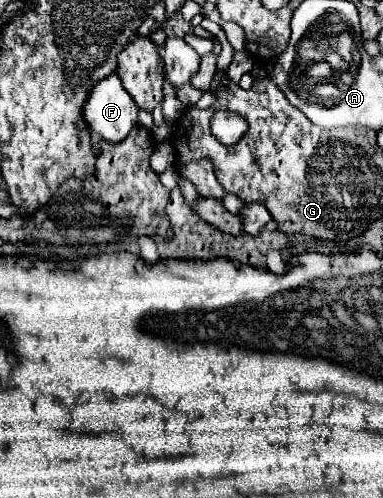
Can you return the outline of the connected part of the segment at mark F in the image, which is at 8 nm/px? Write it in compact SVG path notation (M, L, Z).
M113 73L91 89L83 117L93 133L105 141L119 143L137 125L137 111L137 103L125 91L119 75Z

